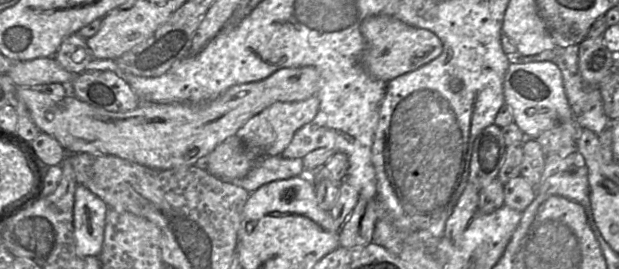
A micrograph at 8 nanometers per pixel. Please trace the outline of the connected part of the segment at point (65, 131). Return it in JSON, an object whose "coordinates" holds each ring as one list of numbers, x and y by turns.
{"coordinates":[[299,67,299,68,283,68,278,71,275,71,273,74,267,78,257,81,250,82,246,84,238,84,230,87,217,98,204,103,204,104,192,104,192,103,169,103,169,104,157,104,157,103,141,103,137,108,129,110,126,112,110,112,100,108,95,108,86,104,85,102,77,99,73,95,69,94,63,98,56,99,50,95,44,94,39,90,33,87,17,87,16,89,16,98,24,102,27,106,30,116,36,126,40,129,41,132,46,133,54,137,62,147,67,151,68,154,75,153,90,153,94,155,113,155,129,161,147,166,152,169,157,170,169,170,174,168,180,168,185,166,195,166,196,162,202,158,206,157,214,148,225,141,230,136,233,136,237,131,253,116,259,114,267,107,271,106,277,102,298,102,306,100,312,96,315,96,321,87,321,78,319,71,314,67]]}

